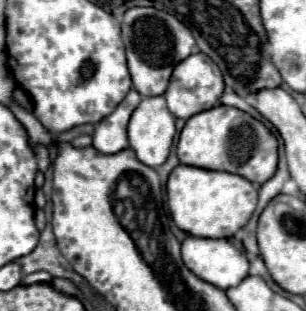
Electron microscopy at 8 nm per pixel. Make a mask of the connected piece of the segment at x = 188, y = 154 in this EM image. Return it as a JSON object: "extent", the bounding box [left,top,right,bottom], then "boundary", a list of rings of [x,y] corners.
{"extent":[176,104,278,184],"boundary":[[[222,104],[186,120],[180,132],[176,152],[182,164],[198,166],[206,170],[232,172],[254,184],[264,184],[266,180],[270,180],[278,166],[276,136],[250,114],[232,106],[222,106]]]}

